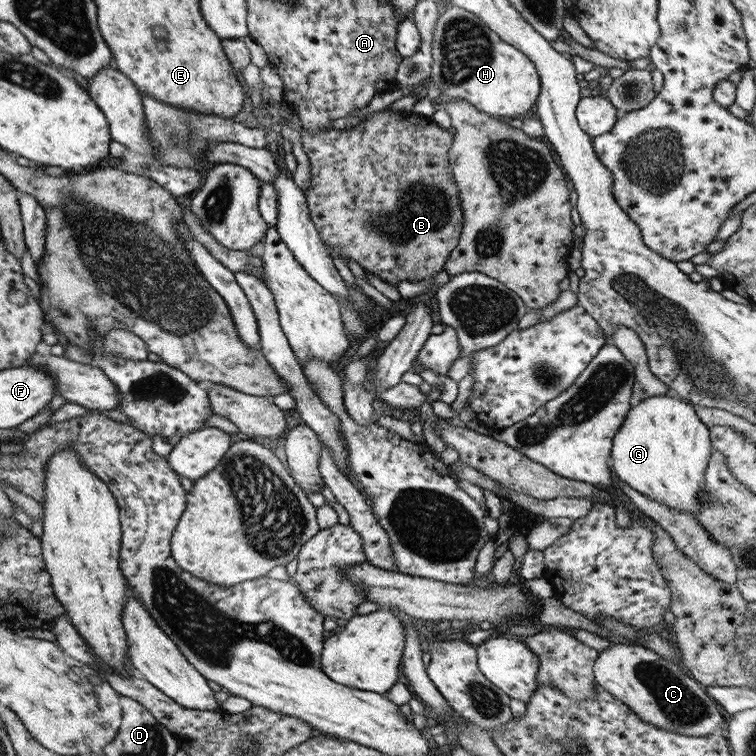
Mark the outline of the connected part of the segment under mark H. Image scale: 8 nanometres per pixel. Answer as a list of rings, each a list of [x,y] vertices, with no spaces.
[[[449,6],[443,14],[437,17],[432,30],[431,74],[424,82],[434,84],[440,90],[440,99],[461,99],[467,101],[477,110],[492,117],[507,116],[517,118],[527,112],[536,98],[540,89],[540,82],[534,65],[519,49],[513,48],[510,44],[504,43],[490,28],[487,28],[477,16],[457,8]]]

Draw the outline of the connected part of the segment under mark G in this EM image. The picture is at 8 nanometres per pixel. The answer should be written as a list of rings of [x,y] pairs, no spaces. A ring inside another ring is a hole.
[[[650,396],[630,406],[627,416],[623,418],[617,434],[613,436],[609,467],[614,476],[633,491],[648,496],[648,499],[665,503],[672,509],[683,511],[694,518],[700,507],[700,499],[705,493],[705,468],[711,458],[711,444],[708,429],[695,416],[693,406],[678,397]]]

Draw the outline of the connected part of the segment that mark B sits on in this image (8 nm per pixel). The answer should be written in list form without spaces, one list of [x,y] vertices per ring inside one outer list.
[[[376,111],[367,114],[357,125],[349,129],[318,128],[313,134],[301,129],[300,143],[303,152],[308,158],[308,165],[311,173],[309,189],[306,196],[306,204],[309,210],[309,216],[317,229],[319,238],[328,242],[331,248],[344,260],[349,259],[355,264],[361,266],[363,271],[377,276],[391,286],[396,286],[401,281],[421,281],[431,279],[437,272],[443,270],[448,254],[457,244],[460,230],[462,229],[462,212],[460,208],[459,191],[455,181],[452,179],[449,170],[447,150],[451,146],[452,134],[441,129],[431,117],[419,116],[412,111]]]

